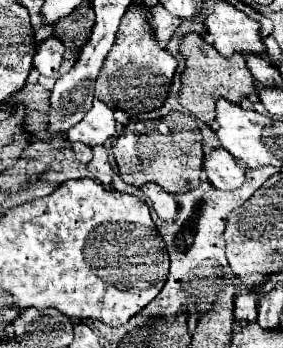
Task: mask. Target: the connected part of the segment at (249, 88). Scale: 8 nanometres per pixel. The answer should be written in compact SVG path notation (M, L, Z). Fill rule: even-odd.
M190 32L180 38L180 54L186 60L186 68L182 72L182 84L178 102L184 106L192 116L200 118L202 122L214 120L214 104L218 96L224 96L230 102L240 102L244 96L250 96L256 92L254 78L246 66L246 60L242 54L234 54L230 58L222 58L214 46L210 46L202 36Z

